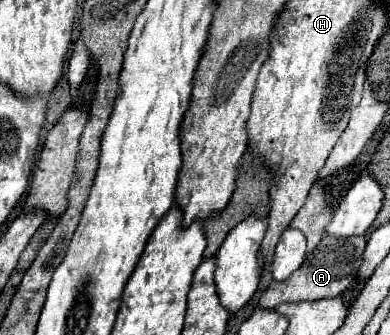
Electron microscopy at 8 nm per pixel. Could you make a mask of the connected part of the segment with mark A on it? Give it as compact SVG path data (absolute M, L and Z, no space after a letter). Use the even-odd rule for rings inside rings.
M323 236L319 246L305 258L299 272L291 274L285 282L271 282L269 288L261 294L259 308L275 308L283 302L301 302L301 300L321 300L321 298L333 298L339 296L343 290L349 288L349 284L355 280L355 274L361 264L361 254L367 240L363 236L359 238L331 238Z

